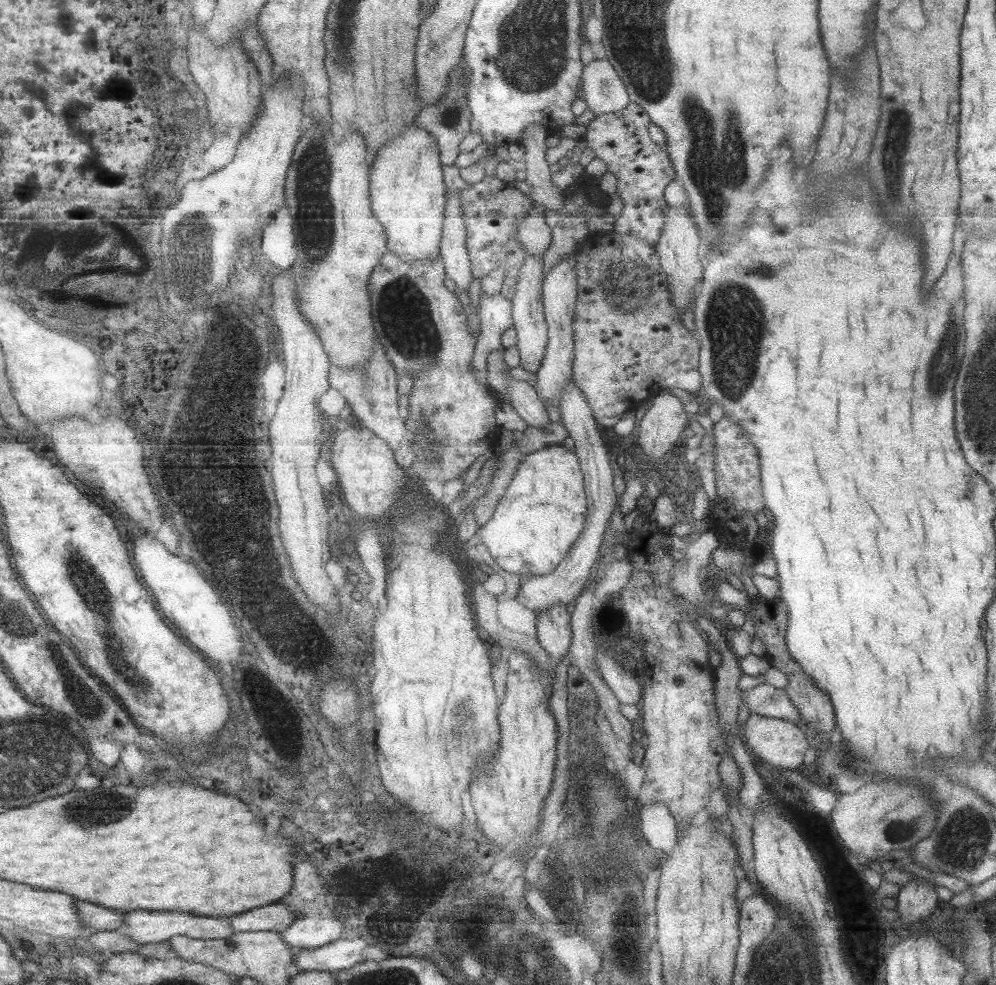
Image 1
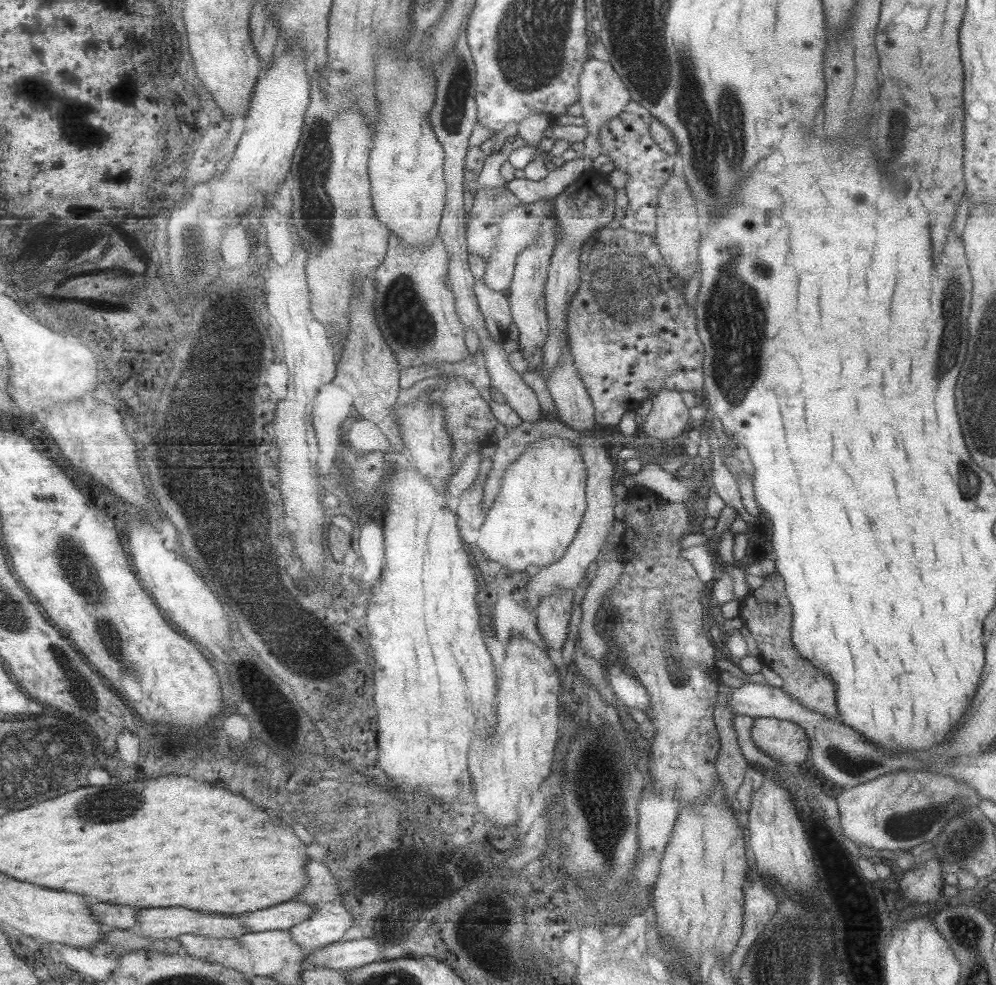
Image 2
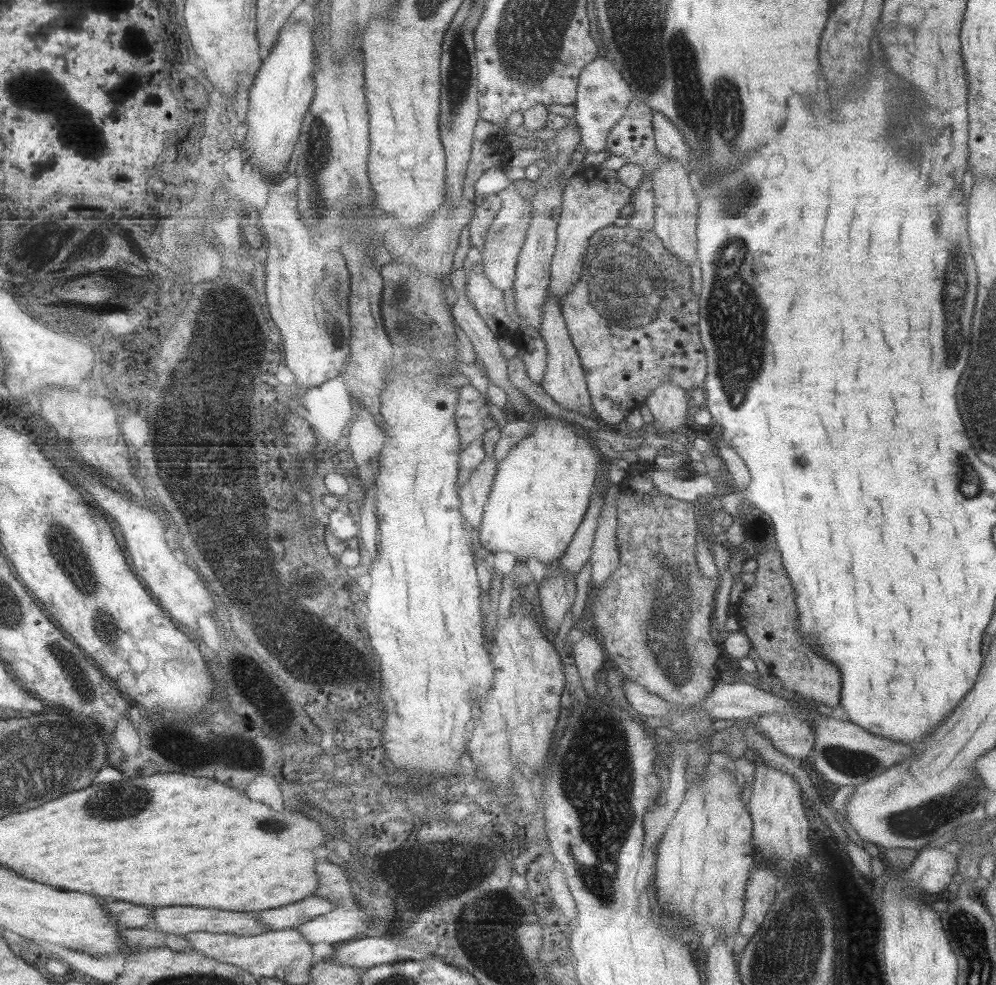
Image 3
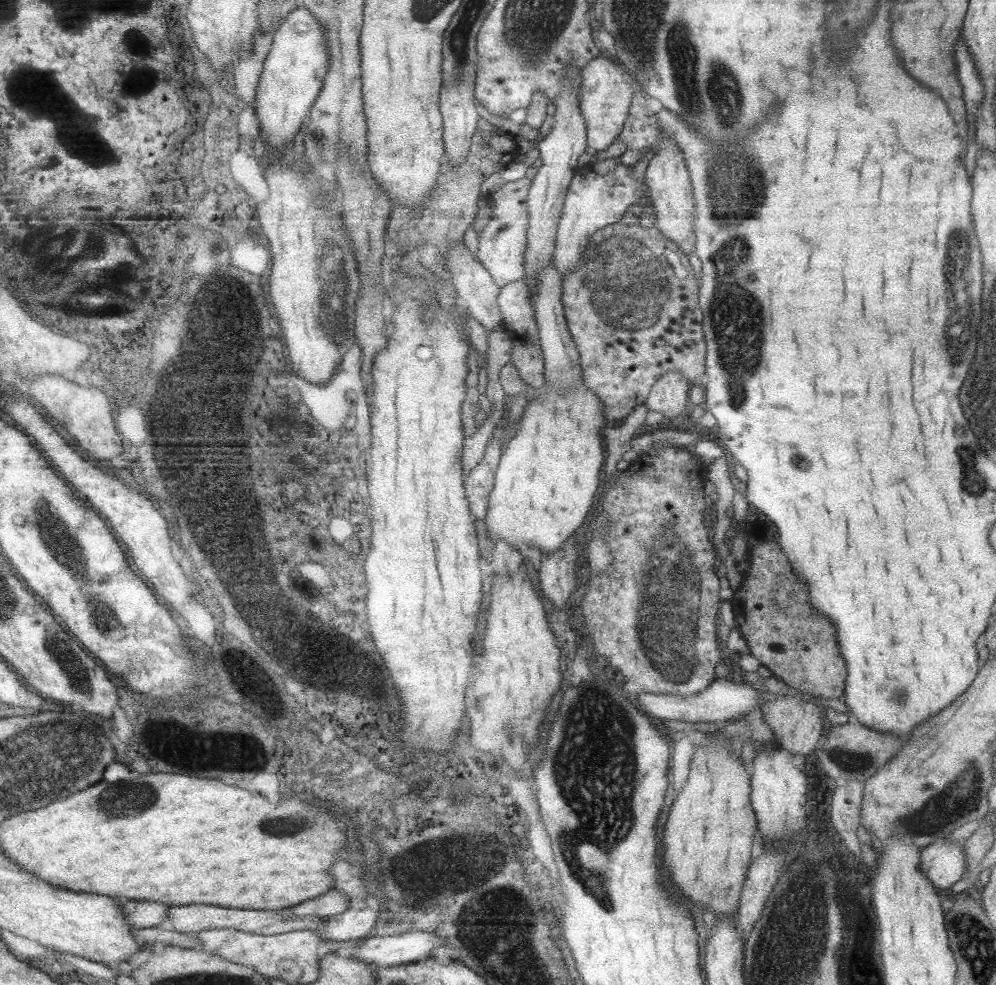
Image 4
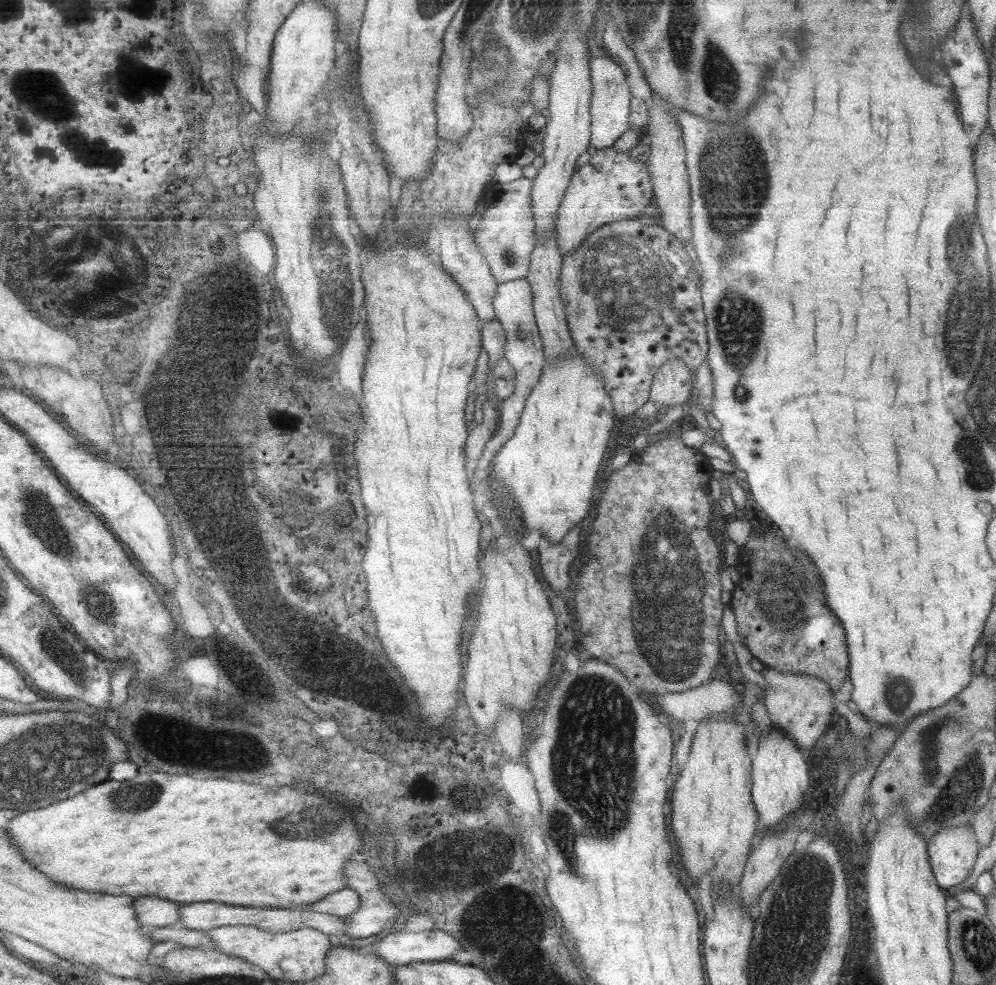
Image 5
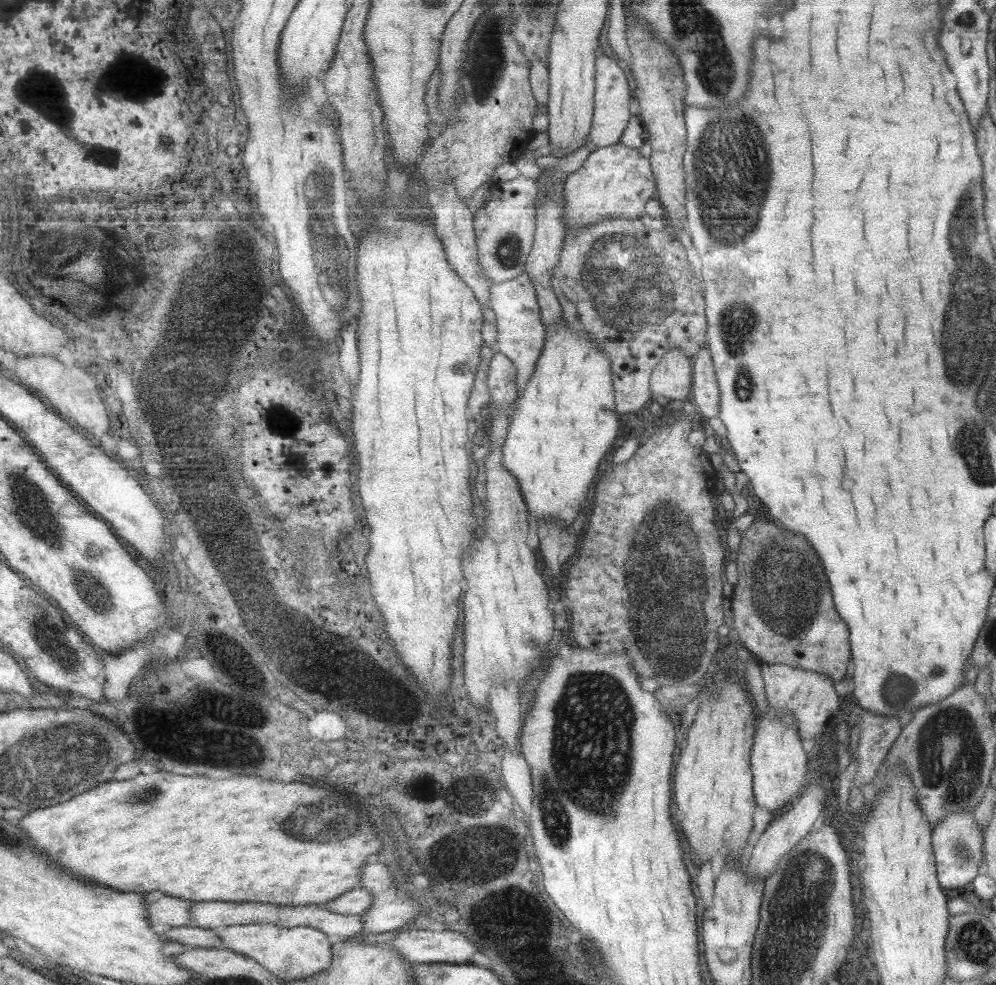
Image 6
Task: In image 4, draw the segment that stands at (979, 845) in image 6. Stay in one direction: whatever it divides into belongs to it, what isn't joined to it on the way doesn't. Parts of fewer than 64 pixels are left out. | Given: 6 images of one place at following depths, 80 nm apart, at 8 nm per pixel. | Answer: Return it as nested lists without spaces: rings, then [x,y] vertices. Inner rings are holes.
[[[946,838],[935,839],[922,847],[919,855],[919,870],[935,889],[945,889],[957,882],[965,870],[963,846]]]

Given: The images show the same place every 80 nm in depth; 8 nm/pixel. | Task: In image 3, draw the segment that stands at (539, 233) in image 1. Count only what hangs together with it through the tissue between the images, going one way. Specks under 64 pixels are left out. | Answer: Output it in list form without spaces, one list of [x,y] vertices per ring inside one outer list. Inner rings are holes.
[[[514,181],[509,188],[500,192],[500,197],[504,200],[503,208],[498,212],[498,217],[490,228],[486,249],[481,253],[484,262],[483,272],[499,290],[507,291],[514,288],[519,257],[526,245],[531,223],[534,221],[534,204],[521,196]]]

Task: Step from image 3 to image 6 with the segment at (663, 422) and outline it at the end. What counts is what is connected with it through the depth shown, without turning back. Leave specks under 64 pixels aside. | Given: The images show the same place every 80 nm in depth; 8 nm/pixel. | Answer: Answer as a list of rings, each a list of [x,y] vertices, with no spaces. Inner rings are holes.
[[[679,348],[668,350],[651,372],[651,398],[663,396],[669,401],[688,398],[692,387],[691,366],[691,360]]]

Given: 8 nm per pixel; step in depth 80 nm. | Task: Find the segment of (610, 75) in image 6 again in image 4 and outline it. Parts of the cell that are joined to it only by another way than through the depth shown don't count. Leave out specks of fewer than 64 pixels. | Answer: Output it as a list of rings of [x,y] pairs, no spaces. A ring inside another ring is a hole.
[[[603,57],[591,59],[580,70],[582,94],[579,107],[582,117],[585,118],[588,148],[597,151],[607,150],[627,118],[633,94],[623,79],[623,73],[615,62]]]

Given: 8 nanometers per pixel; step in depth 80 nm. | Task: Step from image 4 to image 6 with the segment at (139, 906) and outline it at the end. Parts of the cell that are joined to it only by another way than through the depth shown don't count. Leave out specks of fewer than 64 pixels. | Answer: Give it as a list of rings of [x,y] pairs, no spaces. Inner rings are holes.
[[[149,892],[145,898],[146,911],[150,914],[153,926],[159,929],[189,926],[195,902],[173,898],[163,892]]]

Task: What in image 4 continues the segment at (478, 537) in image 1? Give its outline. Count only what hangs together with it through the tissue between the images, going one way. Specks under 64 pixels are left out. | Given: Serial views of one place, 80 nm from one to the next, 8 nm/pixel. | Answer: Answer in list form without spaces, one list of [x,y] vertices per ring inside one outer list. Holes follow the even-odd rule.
[[[583,382],[568,390],[555,390],[554,386],[545,384],[539,392],[540,396],[531,400],[524,412],[513,441],[503,451],[484,521],[494,540],[502,538],[511,546],[526,544],[538,548],[541,554],[555,554],[563,542],[583,524],[583,518],[591,508],[603,464],[599,426],[605,428],[607,422],[598,395],[593,394]]]

